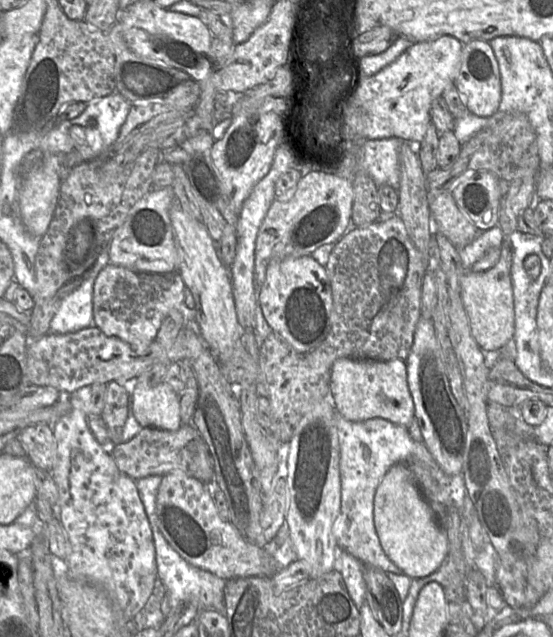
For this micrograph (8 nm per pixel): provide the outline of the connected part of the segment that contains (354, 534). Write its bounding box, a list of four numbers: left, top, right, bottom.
[333,411,475,609]

